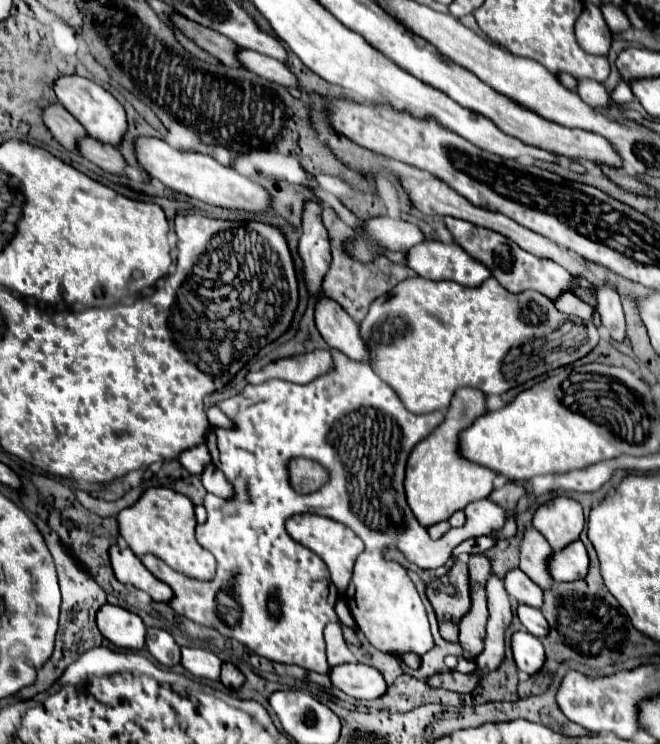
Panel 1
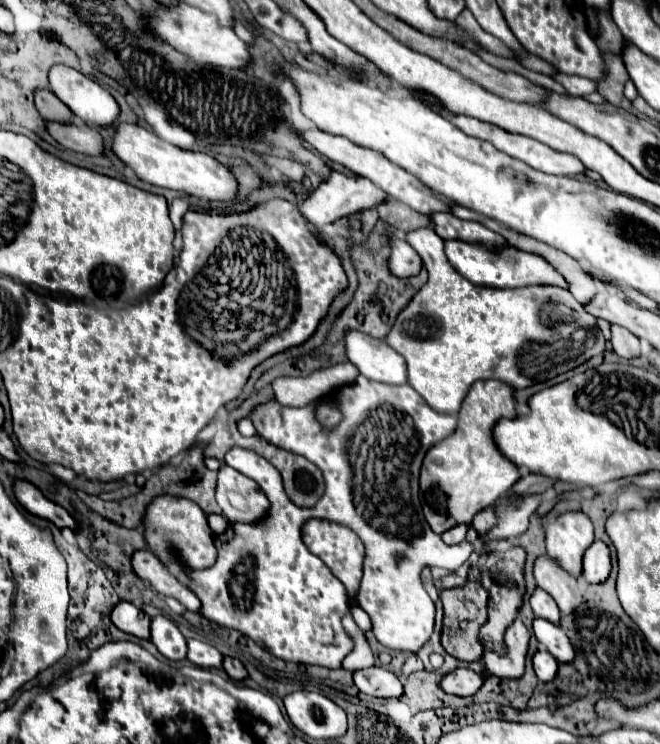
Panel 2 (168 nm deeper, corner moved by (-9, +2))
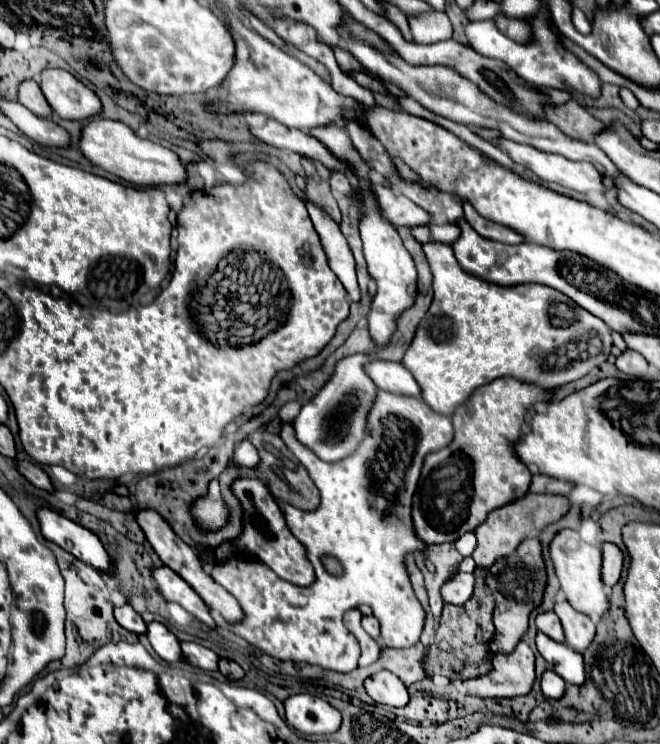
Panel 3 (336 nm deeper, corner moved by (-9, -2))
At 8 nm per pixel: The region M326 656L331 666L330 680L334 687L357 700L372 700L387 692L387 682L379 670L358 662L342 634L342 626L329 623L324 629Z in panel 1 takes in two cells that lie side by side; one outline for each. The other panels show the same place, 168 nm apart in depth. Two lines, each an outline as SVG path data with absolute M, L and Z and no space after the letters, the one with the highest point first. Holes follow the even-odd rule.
M334 622L326 625L324 639L326 656L331 668L346 663L358 663L350 645L343 638L342 626L339 623Z
M361 662L332 667L330 680L334 687L357 700L372 700L387 692L387 682L379 670Z

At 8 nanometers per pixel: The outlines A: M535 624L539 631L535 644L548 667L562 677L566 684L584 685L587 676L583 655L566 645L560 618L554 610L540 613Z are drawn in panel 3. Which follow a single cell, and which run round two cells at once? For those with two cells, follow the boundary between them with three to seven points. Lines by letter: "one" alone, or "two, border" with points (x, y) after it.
A: two, border (538, 632), (542, 632), (557, 642), (564, 642)

